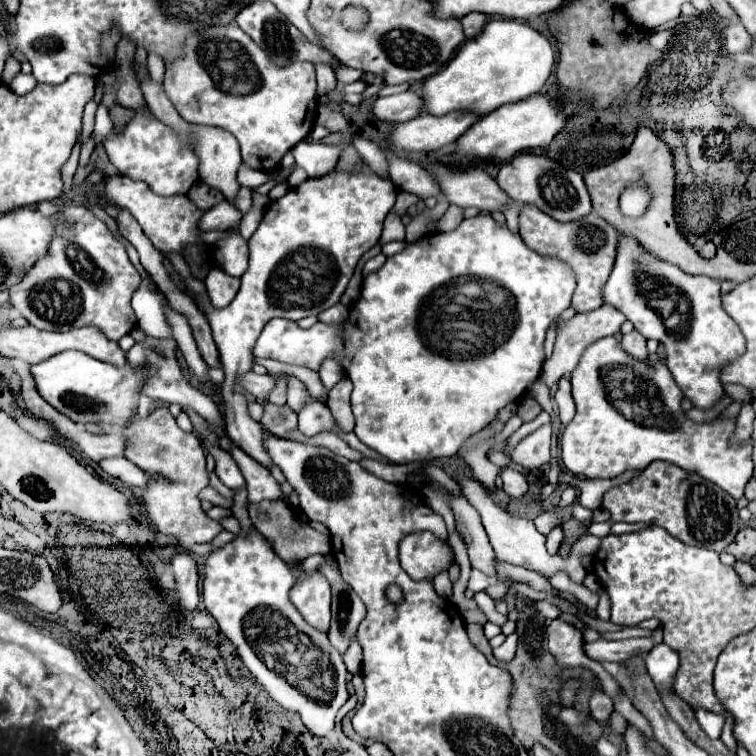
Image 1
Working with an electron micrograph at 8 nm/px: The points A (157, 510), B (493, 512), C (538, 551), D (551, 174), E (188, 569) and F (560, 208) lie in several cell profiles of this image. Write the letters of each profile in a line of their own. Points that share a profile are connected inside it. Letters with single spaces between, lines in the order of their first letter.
A
B C
D F
E

